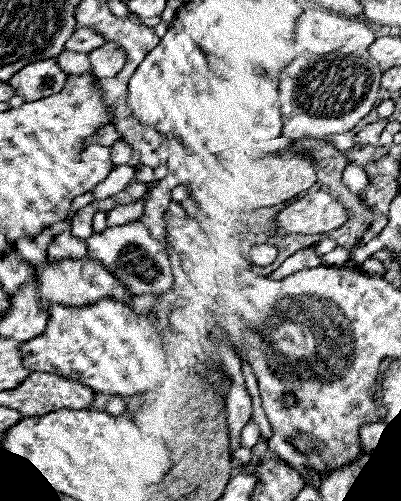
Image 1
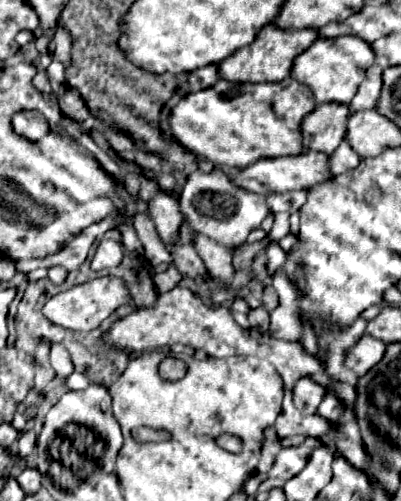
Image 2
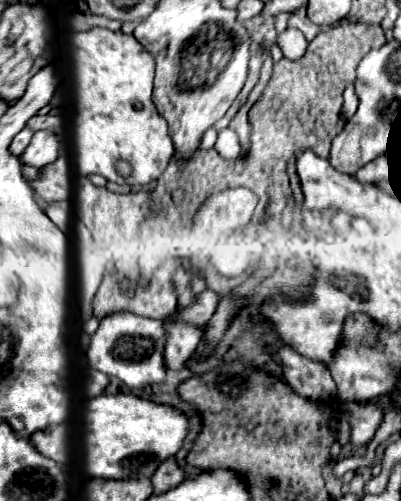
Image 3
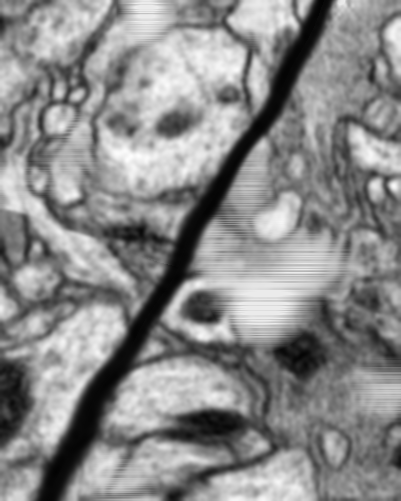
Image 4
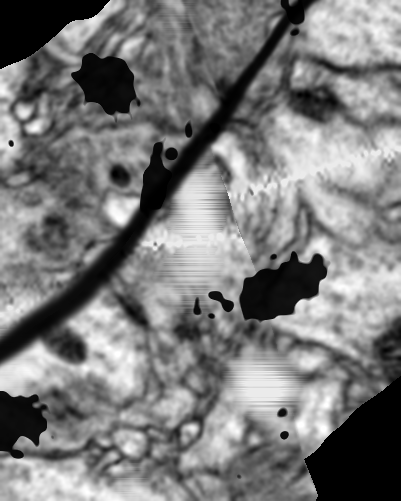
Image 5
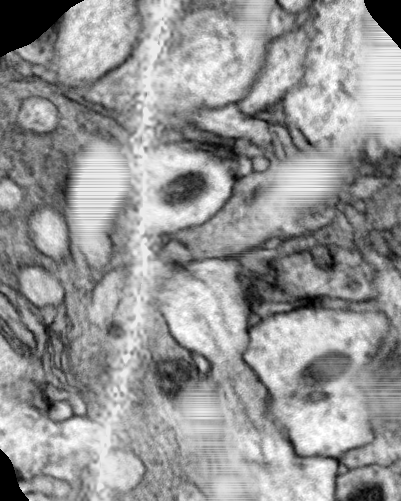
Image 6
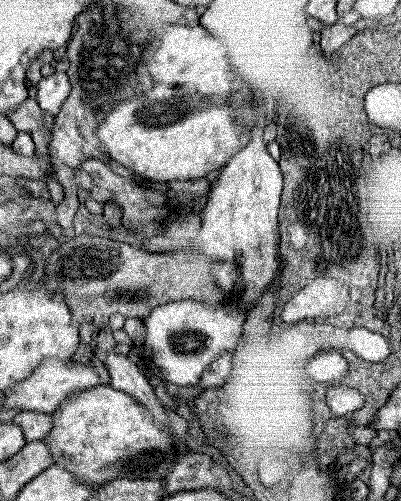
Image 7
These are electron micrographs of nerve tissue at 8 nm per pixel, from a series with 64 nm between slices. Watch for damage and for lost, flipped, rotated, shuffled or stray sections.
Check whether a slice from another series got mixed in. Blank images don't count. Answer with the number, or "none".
none

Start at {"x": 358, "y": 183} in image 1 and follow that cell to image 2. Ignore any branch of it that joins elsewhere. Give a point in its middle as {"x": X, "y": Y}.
{"x": 60, "y": 361}

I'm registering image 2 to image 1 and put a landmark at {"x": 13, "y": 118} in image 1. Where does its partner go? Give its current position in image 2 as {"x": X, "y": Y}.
{"x": 360, "y": 302}

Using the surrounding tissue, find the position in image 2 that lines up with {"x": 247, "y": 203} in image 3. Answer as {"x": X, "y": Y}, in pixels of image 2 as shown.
{"x": 54, "y": 307}

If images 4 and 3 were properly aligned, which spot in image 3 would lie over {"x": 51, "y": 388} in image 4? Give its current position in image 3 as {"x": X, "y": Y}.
{"x": 31, "y": 355}

